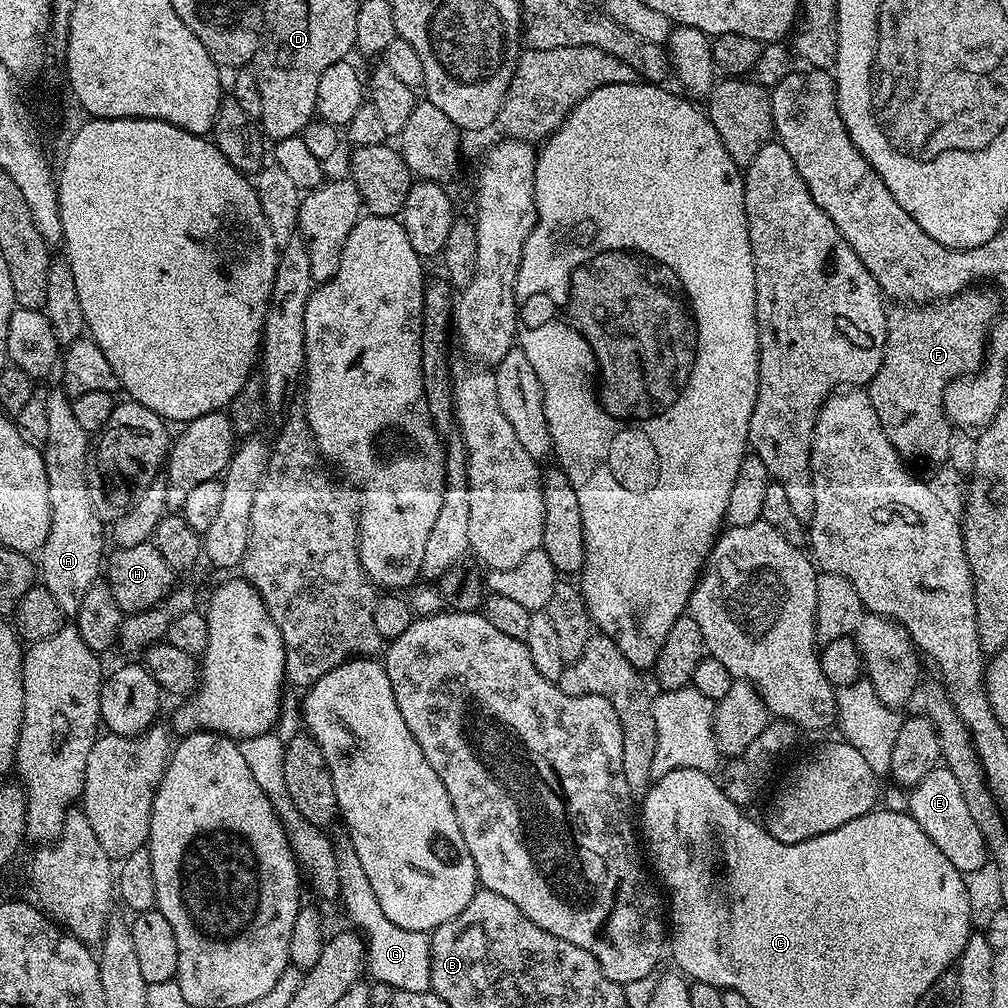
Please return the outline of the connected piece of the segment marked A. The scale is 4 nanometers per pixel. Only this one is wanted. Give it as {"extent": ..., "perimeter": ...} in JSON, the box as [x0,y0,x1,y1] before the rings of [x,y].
{"extent":[38,390,106,617],"perimeter":[[[63,390],[49,391],[46,398],[47,437],[43,446],[46,478],[50,486],[48,499],[48,537],[38,553],[38,580],[58,602],[65,617],[75,617],[90,582],[101,575],[106,560],[106,524],[98,518],[86,482],[86,465],[90,434],[74,418],[73,401]]]}

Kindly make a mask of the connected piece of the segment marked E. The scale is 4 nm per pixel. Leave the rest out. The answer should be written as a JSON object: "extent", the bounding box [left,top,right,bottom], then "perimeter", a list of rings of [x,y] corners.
{"extent":[907,766,989,874],"perimeter":[[[937,766],[930,774],[926,774],[926,778],[915,784],[907,796],[908,815],[918,822],[918,826],[922,826],[922,830],[926,830],[926,838],[930,838],[930,842],[934,842],[934,846],[938,846],[938,850],[942,850],[942,854],[954,862],[959,872],[974,874],[979,867],[989,863],[988,847],[982,838],[982,830],[978,830],[978,822],[974,822],[966,807],[966,798],[962,798],[962,789],[946,766]]]}

